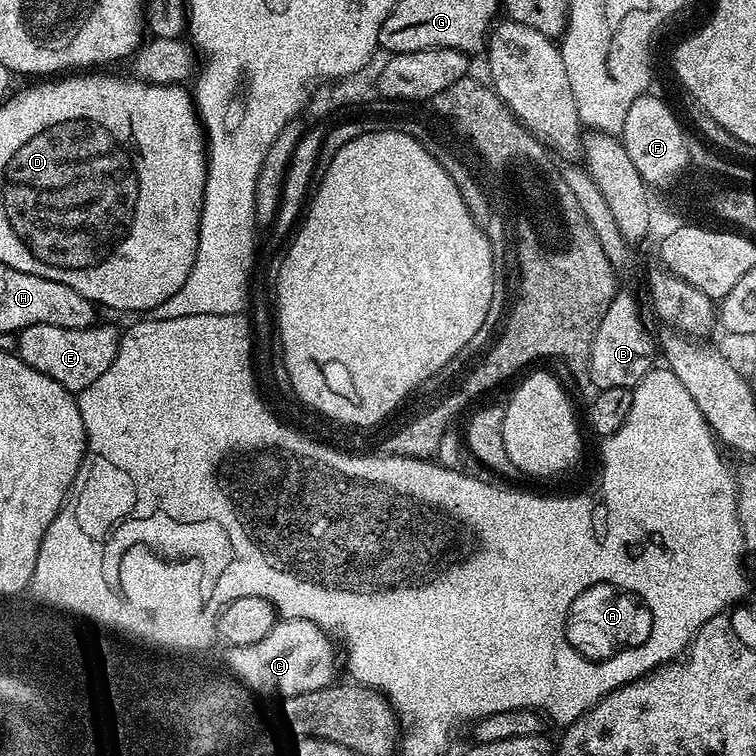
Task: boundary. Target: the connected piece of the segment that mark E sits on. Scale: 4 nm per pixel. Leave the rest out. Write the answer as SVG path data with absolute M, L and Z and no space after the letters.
M97 322L91 328L70 330L62 326L35 324L21 328L16 341L16 352L26 366L54 378L68 392L79 394L90 386L90 382L102 378L106 370L110 370L110 362L114 362L114 354L118 354L121 333L115 332L108 324Z

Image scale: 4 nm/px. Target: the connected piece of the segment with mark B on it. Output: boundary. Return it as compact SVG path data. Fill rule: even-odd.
M624 290L617 291L606 314L602 314L602 322L598 322L598 330L590 346L588 373L592 379L592 388L635 388L638 382L642 382L644 375L652 371L652 355L655 357L657 352L657 341L648 333L635 298Z

